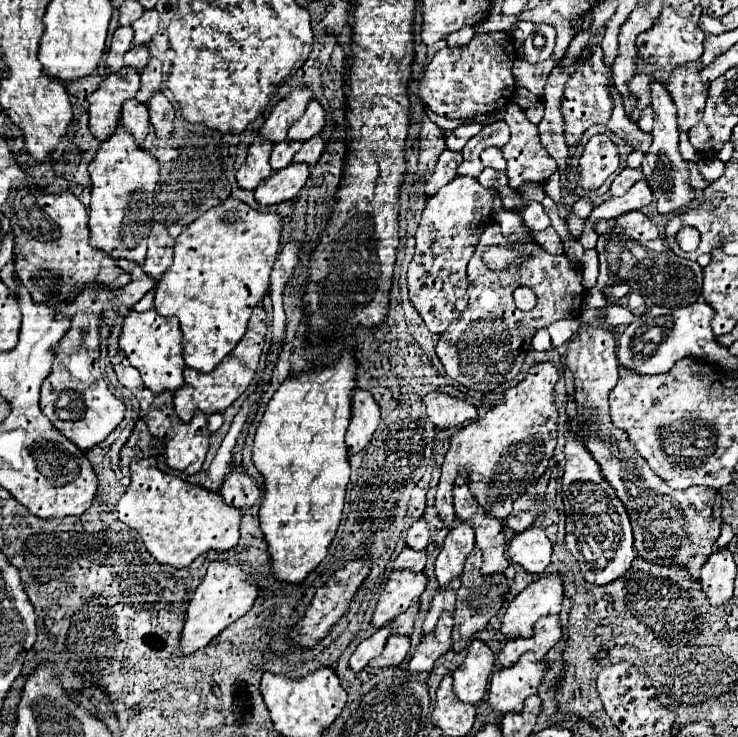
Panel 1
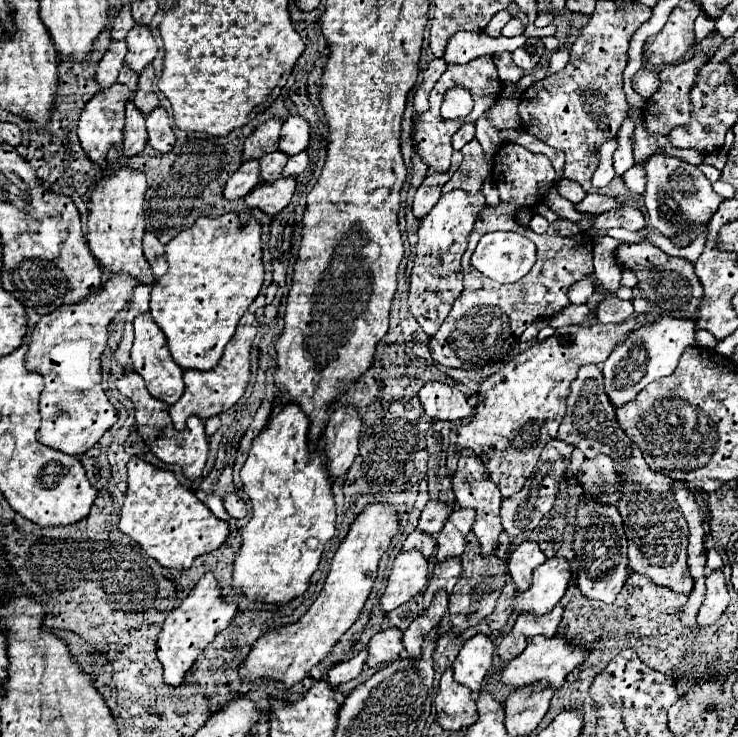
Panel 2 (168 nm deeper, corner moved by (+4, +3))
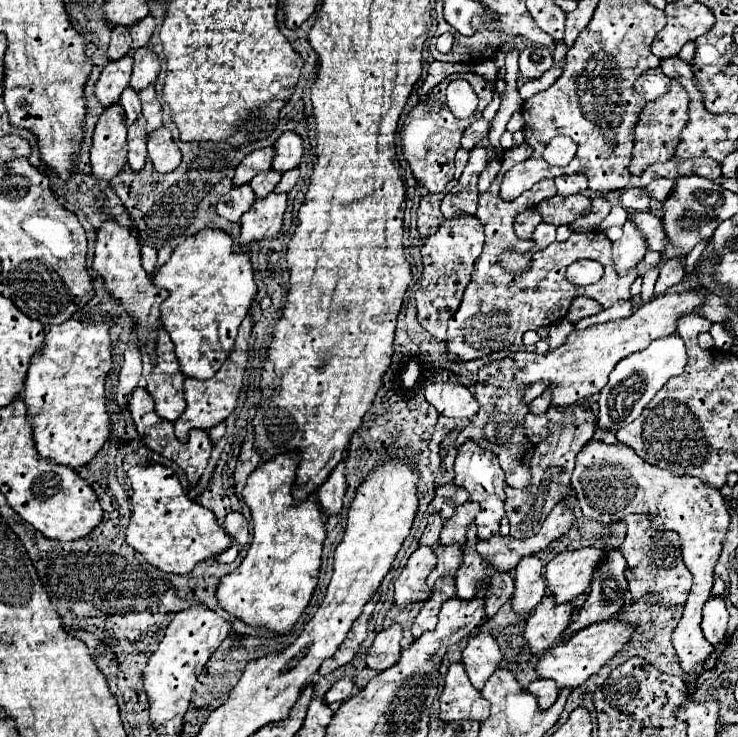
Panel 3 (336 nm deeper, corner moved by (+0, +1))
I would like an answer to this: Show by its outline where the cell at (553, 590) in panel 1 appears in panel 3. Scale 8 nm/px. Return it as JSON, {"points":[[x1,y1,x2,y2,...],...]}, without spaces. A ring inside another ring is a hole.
{"points":[[582,547,576,551,560,553,546,565,546,583,556,603,566,603,590,585,590,575,602,559,602,549]]}

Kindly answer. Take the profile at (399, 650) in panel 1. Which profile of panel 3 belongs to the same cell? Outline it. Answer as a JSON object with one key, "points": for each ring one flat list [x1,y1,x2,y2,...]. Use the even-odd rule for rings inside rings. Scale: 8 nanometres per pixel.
{"points":[[392,625,380,631,366,653,366,665,376,673,392,667,400,657,400,639,402,639,400,625]]}

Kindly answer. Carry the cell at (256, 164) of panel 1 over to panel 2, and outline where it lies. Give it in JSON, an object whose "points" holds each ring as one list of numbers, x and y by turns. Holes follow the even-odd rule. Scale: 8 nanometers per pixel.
{"points":[[246,161,226,183,222,195,228,199,228,201,234,201,234,199,240,199,240,197,246,197,256,185,260,183,260,171,258,171,258,161]]}

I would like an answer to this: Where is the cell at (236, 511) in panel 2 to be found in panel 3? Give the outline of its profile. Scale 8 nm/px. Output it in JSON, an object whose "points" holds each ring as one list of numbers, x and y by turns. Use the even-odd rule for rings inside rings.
{"points":[[230,511,230,515,226,515,222,527,226,529,226,533,230,533,240,543,240,547,246,545,246,541,248,541,248,521,240,511]]}

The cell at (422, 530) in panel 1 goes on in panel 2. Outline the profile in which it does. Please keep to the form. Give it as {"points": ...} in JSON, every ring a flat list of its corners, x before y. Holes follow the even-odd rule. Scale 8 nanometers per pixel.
{"points":[[430,499,430,501,426,503,426,507,424,507,422,515,420,515,418,529,428,531,430,535,438,533,438,531,442,529,442,525,446,523,448,515,452,513,452,509,454,509,452,505,446,505,446,503,438,501,438,499]]}

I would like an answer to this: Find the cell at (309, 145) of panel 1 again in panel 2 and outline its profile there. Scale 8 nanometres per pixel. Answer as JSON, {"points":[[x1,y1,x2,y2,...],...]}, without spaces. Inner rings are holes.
{"points":[[304,151,304,153,298,153,298,155,288,159,288,163,284,167,284,177,286,175,288,177,298,177,306,167,308,167,308,153]]}

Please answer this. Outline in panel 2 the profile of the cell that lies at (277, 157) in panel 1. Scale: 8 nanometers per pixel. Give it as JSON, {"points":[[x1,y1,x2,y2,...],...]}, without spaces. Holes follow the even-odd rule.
{"points":[[274,151,274,153,268,153,266,157,260,159,260,177,264,183,272,183,272,181,278,181,282,177,282,169,286,165,288,157,280,151]]}

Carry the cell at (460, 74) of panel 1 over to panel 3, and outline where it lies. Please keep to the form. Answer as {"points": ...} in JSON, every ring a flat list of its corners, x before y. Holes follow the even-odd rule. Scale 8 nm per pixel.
{"points":[[468,71,468,73,454,73,454,75,448,75,440,85,436,85,436,87,408,113,406,123,404,123,404,127,402,127,402,145,404,145,404,147,402,147,402,149,404,149,402,153,404,153,406,161,408,161,410,167,412,167,412,173,414,173,414,177,416,177,416,181,422,183,424,187,428,187,428,191,432,191,432,193,444,191,444,187,452,181,452,177,454,177,454,155,456,155,456,151,460,149,462,131,464,131,472,121,476,121,476,119,482,115,484,107,492,101,492,95,494,95,494,87,492,87,492,83,488,83,482,75,476,75,476,73,472,73,472,71],[452,79,466,79,466,81,474,87,474,91,476,91,476,95,478,95,478,99,480,99,480,105,478,105,478,109,476,109,476,115,472,115,470,119,456,119,456,117,452,115,452,111,448,109,448,105,446,105,446,87,448,87,448,83,450,83]]}

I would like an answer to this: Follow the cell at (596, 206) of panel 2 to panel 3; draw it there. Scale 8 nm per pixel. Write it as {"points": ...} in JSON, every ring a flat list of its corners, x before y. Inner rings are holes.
{"points":[[554,195,550,199,544,199,538,205,538,211,546,223,552,223,556,227,570,225,590,211,590,199,586,195]]}

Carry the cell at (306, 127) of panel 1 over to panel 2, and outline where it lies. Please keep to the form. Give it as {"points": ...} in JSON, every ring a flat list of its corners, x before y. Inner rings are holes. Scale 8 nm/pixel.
{"points":[[288,117,282,123,278,151,282,151,288,157,298,155,308,147,308,139,310,139,310,125,306,123,306,119,304,117]]}

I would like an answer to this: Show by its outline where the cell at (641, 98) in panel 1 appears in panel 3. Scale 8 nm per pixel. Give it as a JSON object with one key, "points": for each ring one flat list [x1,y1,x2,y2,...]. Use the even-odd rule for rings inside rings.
{"points":[[650,69,644,71,638,79,636,79,636,93,640,93,646,101,654,101,660,95,664,95,670,87,670,79,660,71,660,69]]}

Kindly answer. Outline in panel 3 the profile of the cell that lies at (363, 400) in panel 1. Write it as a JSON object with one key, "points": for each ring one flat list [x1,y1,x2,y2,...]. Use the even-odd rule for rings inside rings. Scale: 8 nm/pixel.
{"points":[[344,453,344,459,328,475,328,479,318,487,318,493,316,493,318,503,326,517,338,513,342,509,344,491,346,491,346,453]]}

